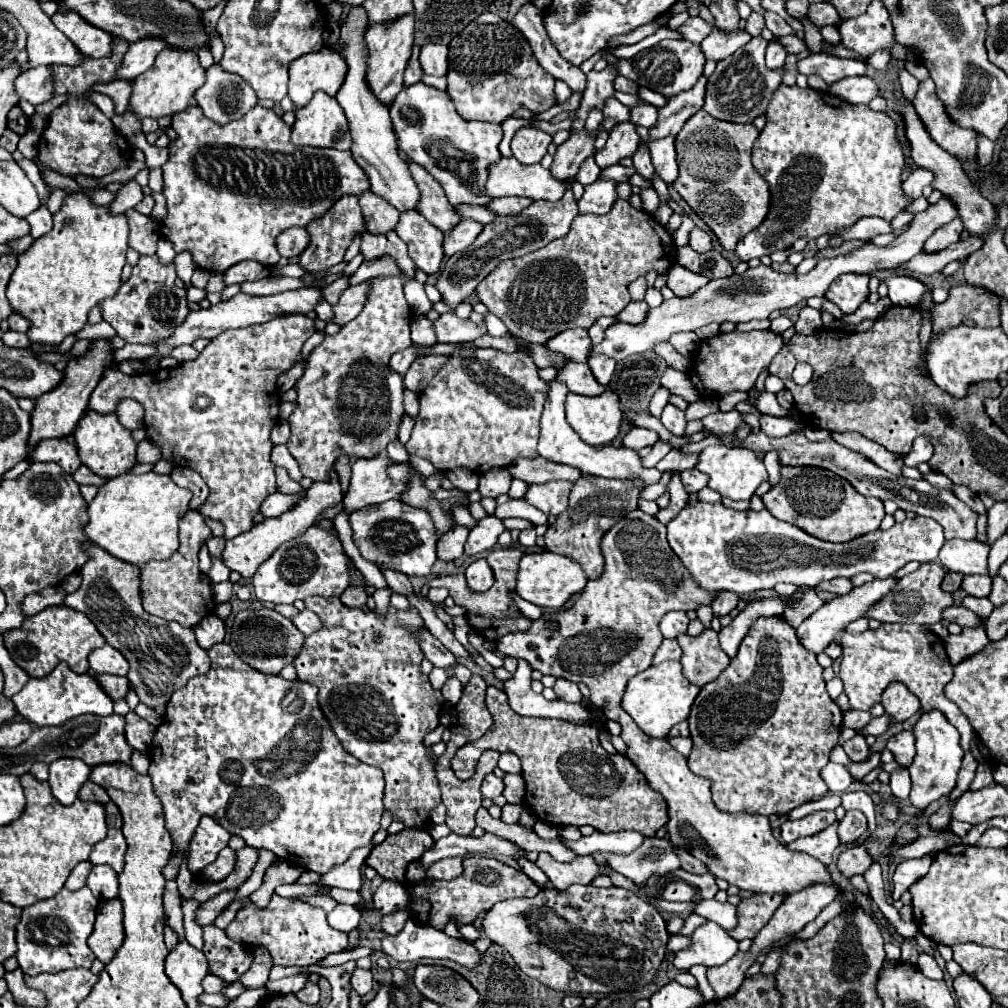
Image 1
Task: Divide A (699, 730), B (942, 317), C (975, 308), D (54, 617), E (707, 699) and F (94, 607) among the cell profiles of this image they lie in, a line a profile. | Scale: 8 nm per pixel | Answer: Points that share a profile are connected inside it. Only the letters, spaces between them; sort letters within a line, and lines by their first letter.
A E
B C
D
F

